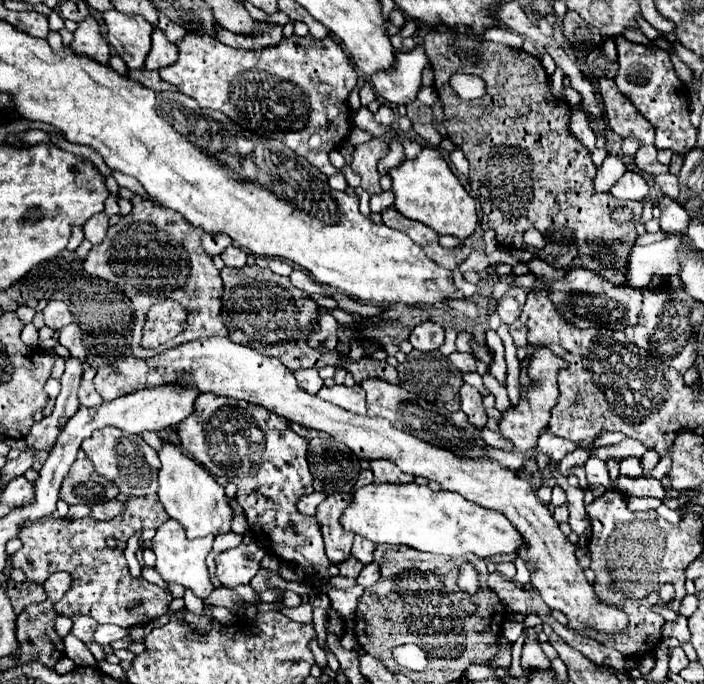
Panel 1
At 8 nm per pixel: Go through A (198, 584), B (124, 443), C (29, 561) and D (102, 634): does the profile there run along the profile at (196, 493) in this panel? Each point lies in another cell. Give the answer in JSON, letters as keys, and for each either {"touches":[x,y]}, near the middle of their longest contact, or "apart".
{"A":{"touches":[186,534]},"B":{"touches":[158,471]},"C":{"touches":[162,505]},"D":"apart"}

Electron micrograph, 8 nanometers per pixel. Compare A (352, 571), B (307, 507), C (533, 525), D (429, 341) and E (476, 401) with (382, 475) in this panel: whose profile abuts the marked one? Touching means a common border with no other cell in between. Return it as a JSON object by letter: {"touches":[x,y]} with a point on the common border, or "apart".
{"A":"apart","B":"apart","C":{"touches":[395,464]},"D":"apart","E":"apart"}

